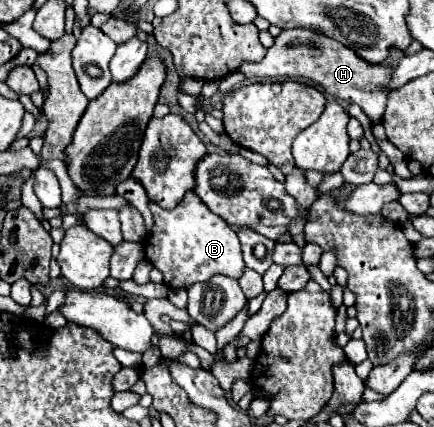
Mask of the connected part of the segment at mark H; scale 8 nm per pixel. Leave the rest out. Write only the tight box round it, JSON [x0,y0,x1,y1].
[240,30,392,122]

